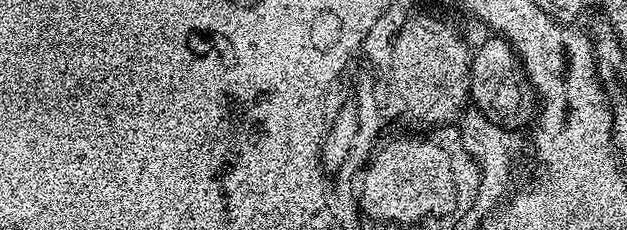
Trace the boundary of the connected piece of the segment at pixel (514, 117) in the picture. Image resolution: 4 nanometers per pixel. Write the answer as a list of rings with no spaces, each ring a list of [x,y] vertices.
[[[500,37],[489,38],[493,39],[483,40],[481,48],[472,52],[469,94],[481,97],[484,112],[505,113],[509,124],[522,125],[530,120],[535,111],[535,92],[529,83],[529,76],[525,74],[512,43]]]

